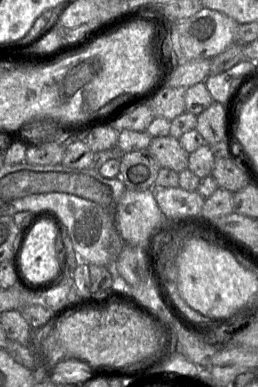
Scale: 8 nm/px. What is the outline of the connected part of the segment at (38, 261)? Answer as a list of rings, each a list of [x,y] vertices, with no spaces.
[[[41,220],[30,231],[21,253],[21,267],[31,282],[51,279],[57,272],[57,243],[54,225]]]

